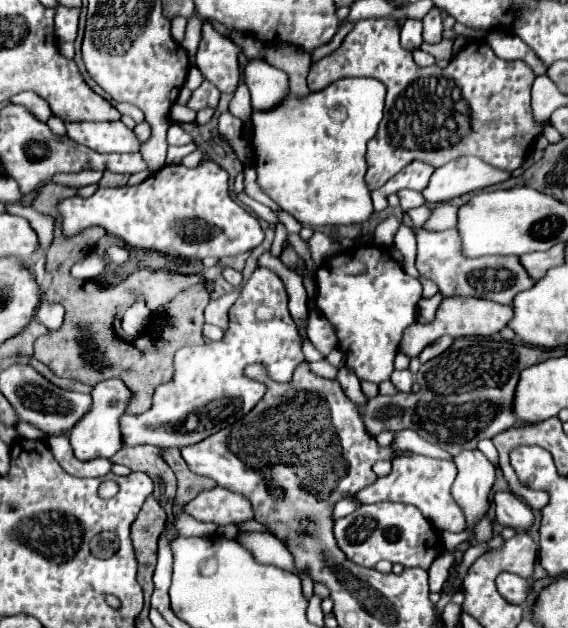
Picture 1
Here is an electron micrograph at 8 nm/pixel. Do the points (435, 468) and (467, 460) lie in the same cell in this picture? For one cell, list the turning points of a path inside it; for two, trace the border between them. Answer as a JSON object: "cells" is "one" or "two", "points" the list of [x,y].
{"cells":"two","points":[[453,460],[457,467],[457,477],[452,485],[451,492],[456,503],[459,504],[460,509],[463,511],[464,519],[466,520],[465,529]]}

